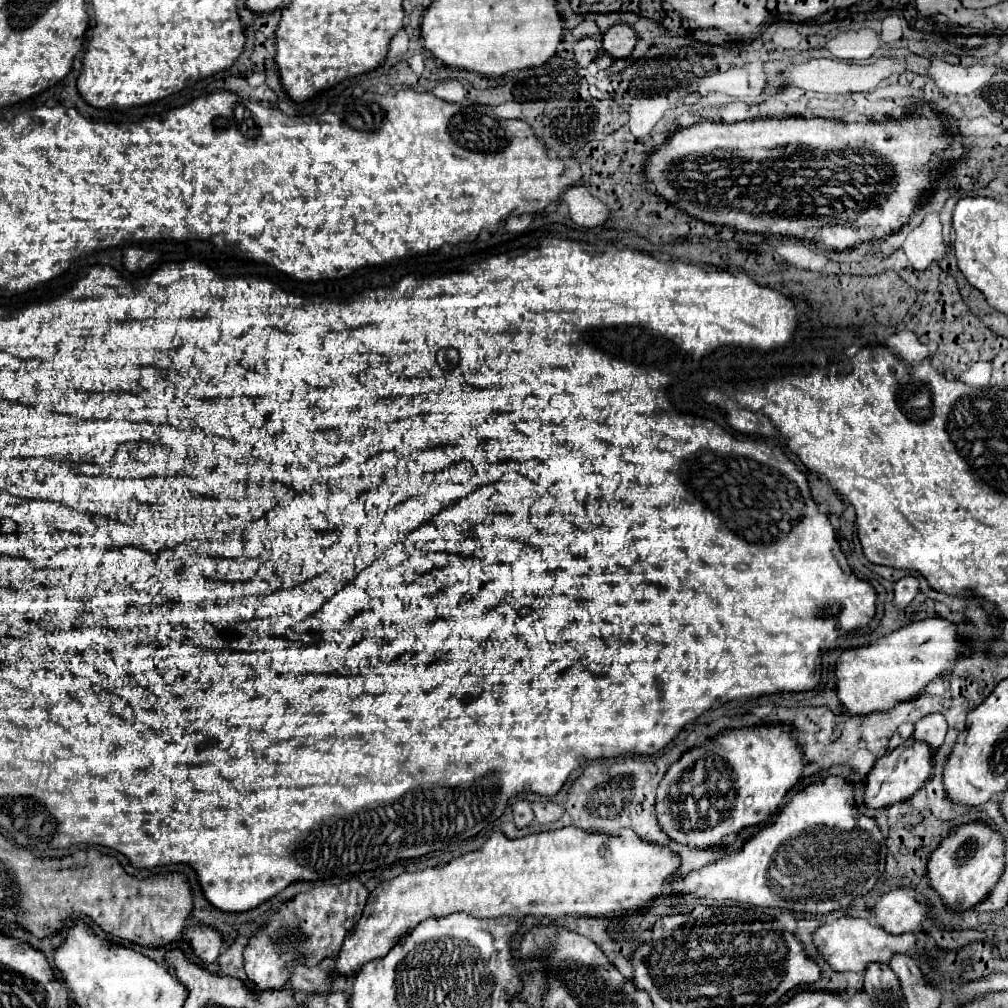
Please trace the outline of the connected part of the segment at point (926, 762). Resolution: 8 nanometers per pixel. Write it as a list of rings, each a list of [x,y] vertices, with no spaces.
[[[911,740],[903,746],[897,746],[895,750],[889,750],[887,754],[875,760],[871,772],[865,778],[865,798],[863,798],[865,806],[883,808],[907,800],[929,780],[931,770],[933,770],[933,750],[929,750],[925,742]]]

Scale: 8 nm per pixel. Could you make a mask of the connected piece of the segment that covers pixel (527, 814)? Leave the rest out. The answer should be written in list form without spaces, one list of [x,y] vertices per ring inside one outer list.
[[[517,800],[513,802],[513,822],[517,828],[525,828],[531,824],[533,820],[533,810],[531,810],[531,802],[529,800]]]

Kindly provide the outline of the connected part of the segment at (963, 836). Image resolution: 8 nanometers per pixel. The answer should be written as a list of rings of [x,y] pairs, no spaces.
[[[969,822],[953,830],[931,854],[927,864],[927,878],[931,888],[939,894],[943,904],[953,912],[965,912],[977,906],[1003,874],[1005,842],[1001,834],[981,822]]]

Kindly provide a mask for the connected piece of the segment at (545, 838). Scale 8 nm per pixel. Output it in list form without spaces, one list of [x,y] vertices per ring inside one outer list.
[[[569,826],[553,832],[531,834],[525,838],[509,840],[501,830],[495,830],[489,840],[475,852],[467,852],[441,868],[425,868],[421,872],[403,872],[401,876],[381,882],[369,896],[363,916],[357,928],[345,938],[337,960],[331,960],[339,976],[353,976],[363,964],[385,956],[401,938],[405,938],[419,922],[427,918],[443,918],[455,912],[465,912],[475,918],[499,918],[499,916],[587,916],[587,918],[611,918],[615,914],[637,910],[665,894],[671,900],[671,882],[675,878],[675,868],[679,866],[679,856],[667,846],[641,840],[633,830],[623,828],[617,834],[585,832],[581,828]]]

